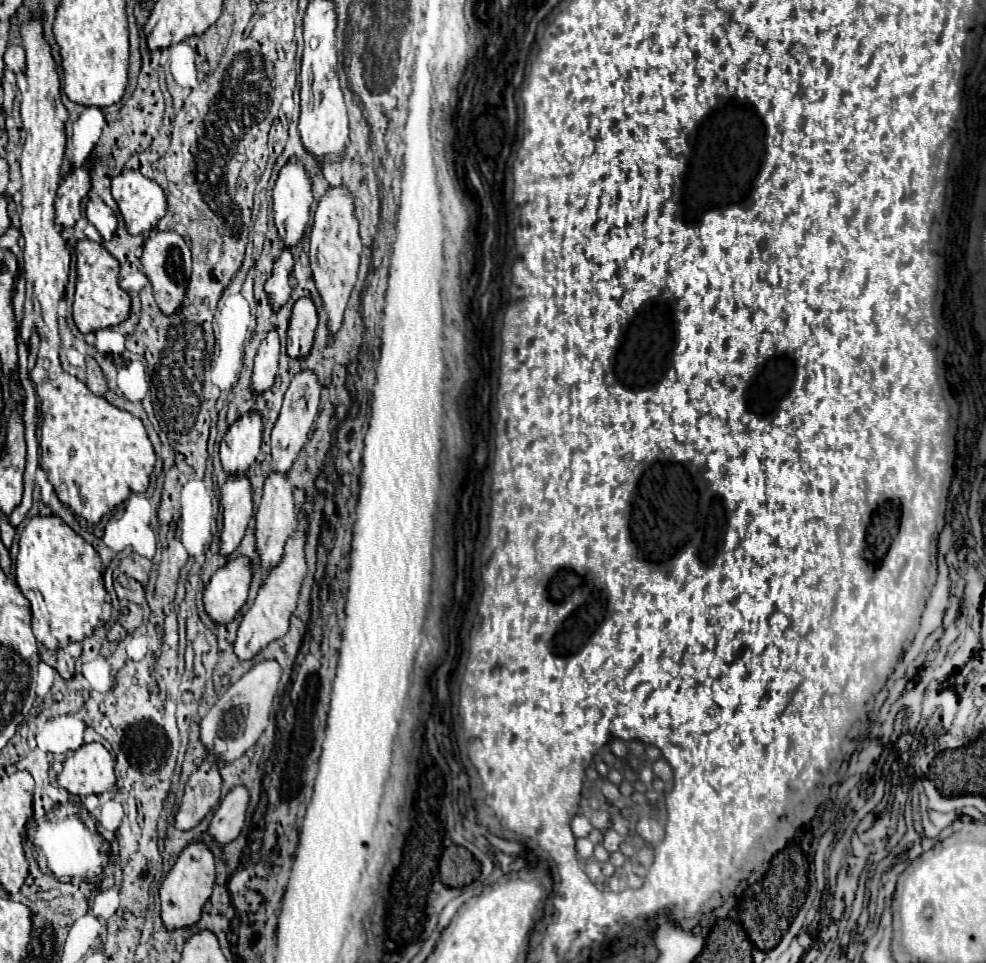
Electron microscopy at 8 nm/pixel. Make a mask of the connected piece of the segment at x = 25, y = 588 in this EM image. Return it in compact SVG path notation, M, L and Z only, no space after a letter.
M36 515L36 517L32 517L32 519L28 521L28 525L24 527L24 531L22 531L22 535L20 535L18 557L16 557L16 583L18 583L20 591L22 591L22 595L24 595L24 597L30 601L30 605L32 605L32 631L34 631L36 639L38 639L46 649L60 649L60 647L66 647L66 645L72 643L72 641L84 641L86 637L90 637L90 635L94 633L96 627L102 627L102 625L110 619L110 609L112 609L112 605L110 605L110 595L108 595L108 591L104 589L104 581L102 581L102 561L100 561L100 555L96 553L96 549L94 549L90 543L86 543L80 535L76 535L58 515L48 515L48 517Z

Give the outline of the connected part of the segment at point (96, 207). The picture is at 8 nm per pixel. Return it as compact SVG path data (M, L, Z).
M88 199L86 201L86 217L98 229L98 233L104 239L110 239L114 235L118 219L116 219L114 211L104 201L100 201L100 199Z

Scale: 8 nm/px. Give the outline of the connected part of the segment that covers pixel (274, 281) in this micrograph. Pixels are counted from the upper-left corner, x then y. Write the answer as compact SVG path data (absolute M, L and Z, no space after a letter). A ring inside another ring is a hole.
M282 251L280 257L276 259L274 263L274 273L272 277L266 281L264 285L264 291L270 299L270 305L274 311L278 311L280 307L284 307L290 299L290 271L294 267L294 259L292 259L292 253L290 251Z

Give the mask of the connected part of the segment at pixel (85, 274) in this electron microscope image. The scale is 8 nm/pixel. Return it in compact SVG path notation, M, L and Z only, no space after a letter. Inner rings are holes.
M88 239L78 241L76 245L76 295L74 295L74 323L80 333L92 333L104 327L120 325L128 319L130 297L118 287L118 261L100 245Z

